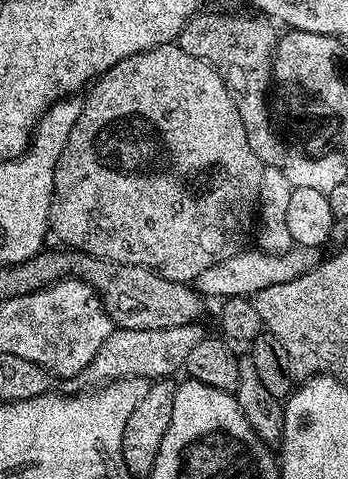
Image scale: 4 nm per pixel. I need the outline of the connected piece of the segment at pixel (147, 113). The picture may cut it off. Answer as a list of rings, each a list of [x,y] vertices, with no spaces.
[[[173,42],[127,56],[99,77],[94,87],[96,89],[88,97],[83,97],[80,113],[74,122],[74,130],[70,130],[70,138],[62,150],[56,167],[52,191],[51,231],[64,243],[61,245],[84,252],[87,256],[109,260],[115,264],[133,264],[151,268],[162,278],[177,280],[180,284],[199,281],[202,270],[230,258],[241,251],[247,245],[244,243],[250,240],[265,169],[264,163],[255,156],[254,150],[250,150],[250,142],[246,142],[246,126],[242,126],[242,118],[222,78],[211,64],[186,54],[186,50],[182,50],[179,43]]]

